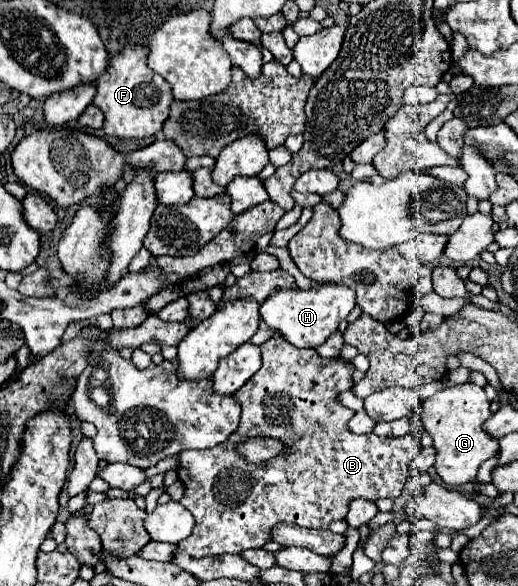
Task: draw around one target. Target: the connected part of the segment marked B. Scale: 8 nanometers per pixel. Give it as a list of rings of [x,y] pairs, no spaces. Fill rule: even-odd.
[[[271,338],[267,340],[263,346],[261,346],[261,352],[263,352],[263,366],[251,376],[251,380],[239,388],[233,396],[235,400],[241,404],[241,424],[237,428],[235,434],[229,436],[227,442],[215,446],[215,448],[209,448],[209,450],[185,450],[179,454],[179,468],[177,468],[177,476],[179,480],[183,482],[185,486],[185,496],[181,498],[181,504],[193,514],[195,518],[195,528],[191,532],[191,536],[187,536],[185,540],[181,540],[179,548],[189,552],[189,556],[193,558],[203,558],[203,556],[219,556],[219,554],[239,554],[243,550],[249,550],[249,548],[263,548],[269,540],[271,540],[271,530],[275,528],[275,524],[279,522],[291,522],[291,524],[297,524],[301,528],[309,528],[309,530],[323,530],[327,528],[331,522],[335,520],[343,520],[347,516],[347,510],[349,510],[349,502],[353,498],[365,498],[365,500],[377,500],[377,498],[397,498],[403,490],[403,486],[407,484],[409,480],[409,462],[415,458],[415,454],[419,452],[419,438],[415,438],[411,432],[401,436],[401,438],[379,438],[375,434],[365,434],[365,436],[357,436],[353,434],[349,428],[347,428],[347,422],[353,418],[353,410],[345,408],[341,402],[337,402],[337,394],[351,388],[351,372],[353,372],[353,364],[345,364],[343,360],[325,360],[321,358],[315,350],[301,350],[301,348],[293,348],[293,344],[285,342],[285,340],[279,340],[279,338]],[[265,432],[269,432],[271,438],[277,438],[279,442],[283,442],[283,446],[287,448],[285,454],[277,456],[277,458],[271,458],[267,462],[261,462],[261,464],[253,464],[253,462],[247,462],[245,458],[241,458],[241,454],[237,452],[237,444],[245,442],[247,438],[265,438]]]

